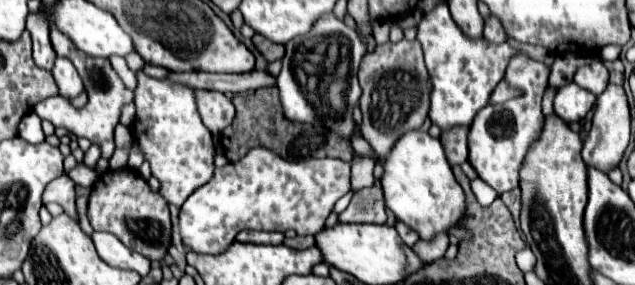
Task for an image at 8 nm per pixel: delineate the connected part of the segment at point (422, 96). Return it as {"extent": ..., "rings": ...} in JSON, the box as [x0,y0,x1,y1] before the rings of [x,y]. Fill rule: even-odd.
{"extent":[358,40,430,160],"rings":[[[406,40],[396,44],[386,42],[376,46],[364,56],[358,78],[362,84],[362,134],[382,160],[382,156],[386,156],[386,152],[392,148],[394,140],[402,136],[402,132],[420,128],[428,116],[430,78],[424,66],[422,48],[418,40]]]}

